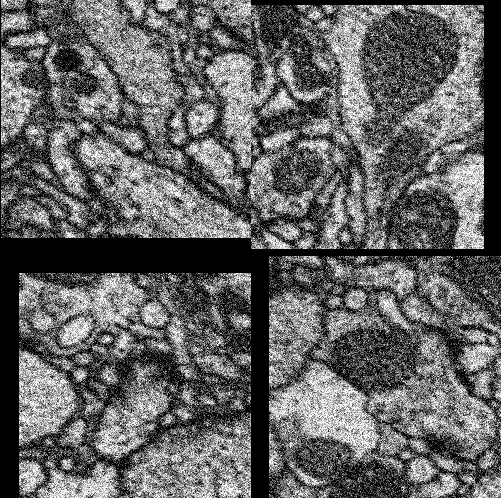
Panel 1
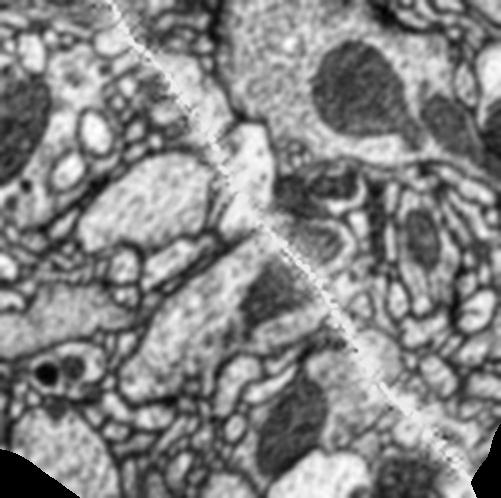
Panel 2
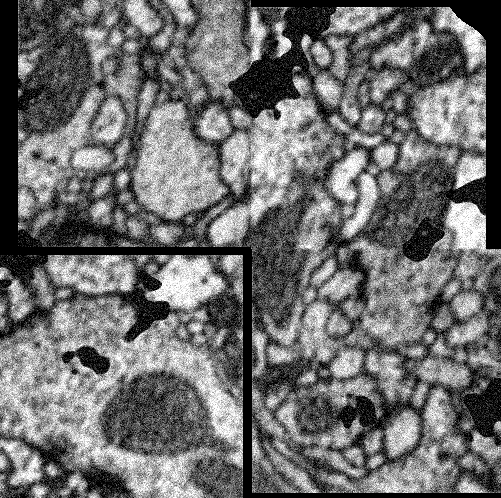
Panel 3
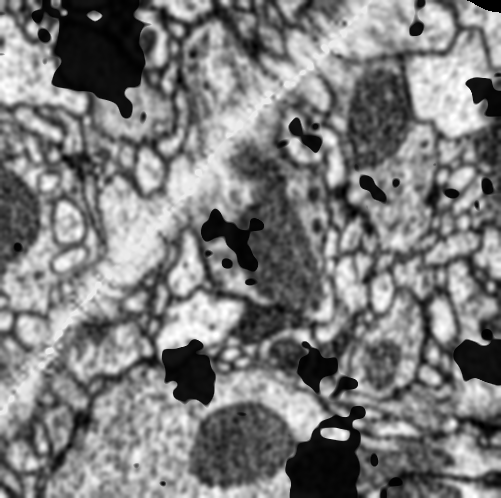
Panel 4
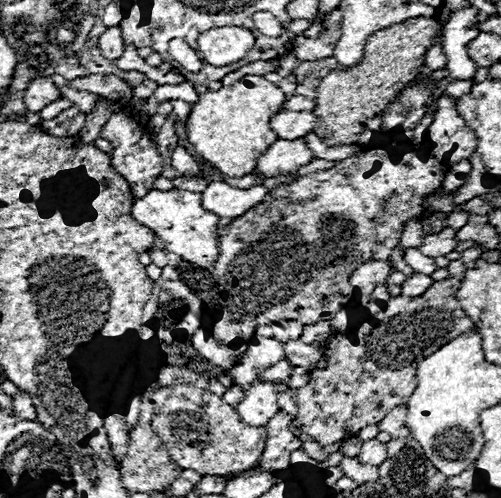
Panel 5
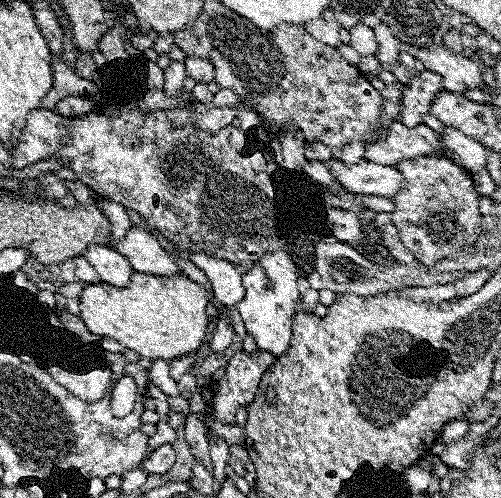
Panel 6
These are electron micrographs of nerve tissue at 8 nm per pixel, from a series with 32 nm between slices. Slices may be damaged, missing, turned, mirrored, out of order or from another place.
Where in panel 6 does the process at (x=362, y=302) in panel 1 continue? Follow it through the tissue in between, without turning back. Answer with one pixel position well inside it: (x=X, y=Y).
(x=201, y=68)

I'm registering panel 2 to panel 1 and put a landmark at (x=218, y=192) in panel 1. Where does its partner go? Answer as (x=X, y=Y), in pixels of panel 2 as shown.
(x=201, y=263)

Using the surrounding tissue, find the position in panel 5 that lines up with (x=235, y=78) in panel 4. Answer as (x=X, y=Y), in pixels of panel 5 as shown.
(x=383, y=199)

